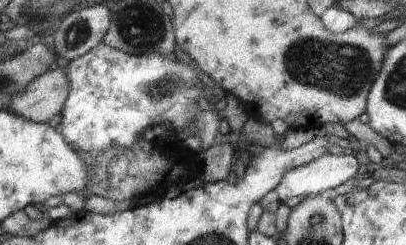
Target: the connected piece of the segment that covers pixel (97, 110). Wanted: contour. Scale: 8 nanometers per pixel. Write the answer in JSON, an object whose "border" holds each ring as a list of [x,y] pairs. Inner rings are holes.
{"border":[[[102,42],[97,48],[65,64],[65,72],[70,79],[70,93],[57,127],[65,141],[79,152],[98,154],[111,148],[133,148],[141,133],[151,125],[171,123],[176,130],[185,130],[193,125],[195,115],[199,113],[197,95],[201,91],[201,79],[193,67],[177,59],[180,54],[178,51],[173,56],[151,51],[148,54],[126,54]]]}

